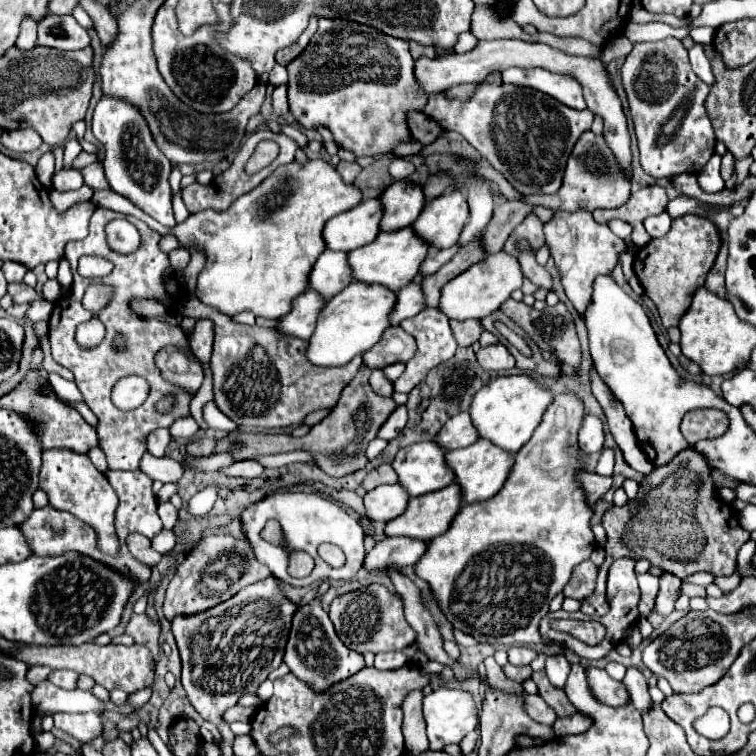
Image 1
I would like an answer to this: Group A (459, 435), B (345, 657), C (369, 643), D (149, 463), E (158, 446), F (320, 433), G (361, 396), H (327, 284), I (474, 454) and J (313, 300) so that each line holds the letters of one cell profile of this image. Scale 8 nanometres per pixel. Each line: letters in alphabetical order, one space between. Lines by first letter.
A
B
C
D
E
F G
H
I
J

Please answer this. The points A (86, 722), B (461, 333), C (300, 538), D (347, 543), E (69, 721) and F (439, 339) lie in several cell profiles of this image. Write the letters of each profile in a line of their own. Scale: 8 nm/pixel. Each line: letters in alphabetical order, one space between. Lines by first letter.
A E
B
C D
F

